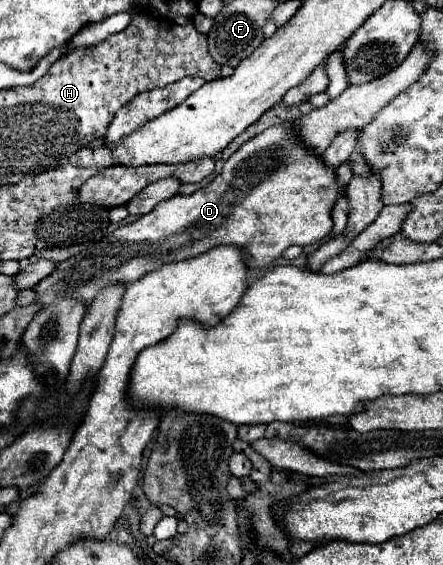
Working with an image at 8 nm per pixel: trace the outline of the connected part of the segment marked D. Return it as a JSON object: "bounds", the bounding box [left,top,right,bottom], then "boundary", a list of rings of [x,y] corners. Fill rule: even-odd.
{"bounds":[34,122,342,308],"boundary":[[[290,122],[272,126],[260,136],[242,144],[224,164],[224,174],[220,172],[202,190],[188,196],[178,194],[166,202],[160,202],[152,212],[120,226],[96,246],[60,262],[50,276],[46,276],[34,286],[36,304],[40,308],[48,308],[54,298],[66,296],[76,298],[88,306],[96,298],[96,294],[108,284],[120,282],[122,286],[128,286],[130,282],[140,280],[144,274],[156,270],[162,264],[188,260],[222,244],[242,248],[244,262],[248,268],[264,268],[276,258],[280,258],[282,252],[294,244],[312,246],[326,240],[332,228],[330,212],[340,192],[342,188],[336,184],[336,172],[326,170],[326,166],[322,166],[322,158],[314,158],[314,154],[310,154],[306,146],[294,146],[294,138],[290,138]]]}

